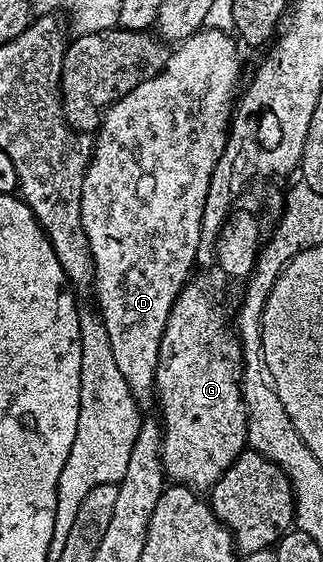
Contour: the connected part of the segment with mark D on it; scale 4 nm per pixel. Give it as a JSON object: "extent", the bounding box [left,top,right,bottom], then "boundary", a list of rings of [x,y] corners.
{"extent":[89,27,241,406],"boundary":[[[202,27],[192,33],[186,41],[180,42],[170,52],[167,63],[159,75],[149,77],[135,91],[127,91],[123,99],[114,101],[105,111],[101,124],[95,133],[93,158],[89,164],[90,174],[97,173],[97,237],[95,233],[95,252],[93,254],[92,292],[97,292],[99,316],[107,327],[107,339],[111,339],[111,352],[115,355],[115,364],[119,367],[123,379],[127,379],[129,388],[133,390],[133,398],[138,405],[148,406],[155,397],[154,385],[157,380],[157,360],[159,359],[159,343],[167,323],[167,315],[171,311],[173,301],[178,292],[185,288],[190,280],[189,272],[193,265],[198,264],[197,248],[201,242],[201,224],[203,223],[203,207],[207,203],[207,187],[211,183],[211,175],[215,171],[215,163],[225,150],[225,138],[229,136],[229,123],[235,108],[235,90],[237,80],[241,77],[241,57],[237,54],[238,42],[228,37],[225,29]]]}

